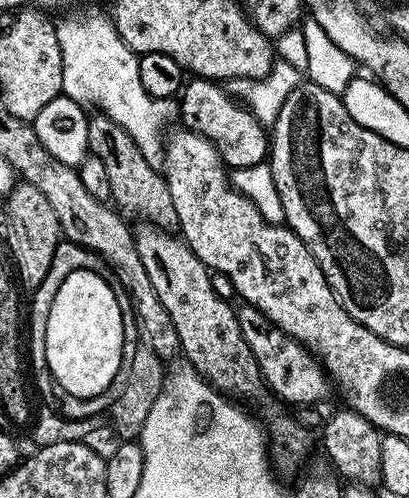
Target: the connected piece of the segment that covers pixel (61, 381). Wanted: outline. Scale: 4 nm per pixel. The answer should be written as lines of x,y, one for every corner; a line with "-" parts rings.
74,271
61,281
45,325
45,361
58,390
81,399
93,399
109,389
121,365
123,318
119,296
104,276

